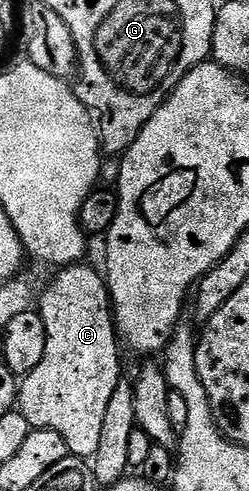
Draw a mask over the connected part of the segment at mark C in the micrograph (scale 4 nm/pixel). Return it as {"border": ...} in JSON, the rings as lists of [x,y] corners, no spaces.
{"border":[[[77,263],[61,268],[57,273],[60,274],[49,283],[48,290],[41,297],[39,294],[38,297],[38,312],[42,323],[46,323],[46,355],[42,355],[42,363],[38,363],[38,367],[34,367],[34,371],[30,371],[28,376],[19,382],[18,411],[32,424],[33,429],[58,431],[58,435],[62,435],[62,439],[66,439],[66,447],[71,456],[91,459],[95,457],[98,451],[98,443],[102,439],[102,423],[106,420],[106,407],[110,403],[110,398],[114,396],[114,391],[122,384],[122,377],[120,377],[120,349],[122,350],[122,345],[116,332],[112,298],[108,295],[108,283],[102,276],[101,270],[99,273],[98,270],[91,269],[88,263]]]}

